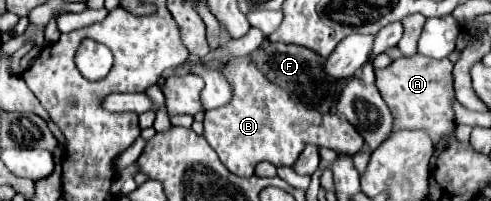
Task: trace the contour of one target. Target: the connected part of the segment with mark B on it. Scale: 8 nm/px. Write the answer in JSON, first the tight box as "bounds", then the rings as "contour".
{"bounds":[203,58,365,178],"contour":[[[227,58],[221,72],[233,86],[233,98],[229,104],[205,112],[203,138],[217,152],[229,172],[249,178],[253,176],[255,166],[263,160],[275,166],[293,166],[307,144],[351,156],[365,148],[361,134],[345,118],[339,118],[337,114],[321,114],[295,102],[285,90],[269,82],[249,58]]]}

